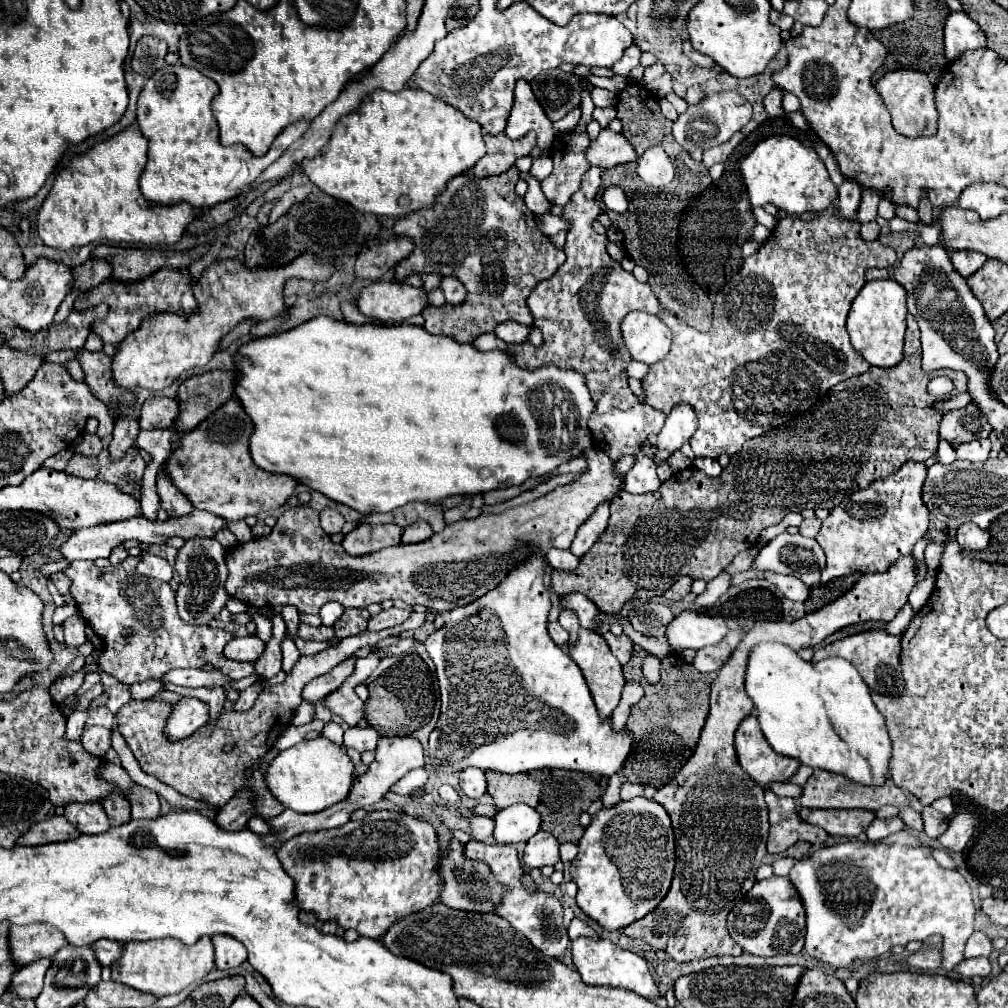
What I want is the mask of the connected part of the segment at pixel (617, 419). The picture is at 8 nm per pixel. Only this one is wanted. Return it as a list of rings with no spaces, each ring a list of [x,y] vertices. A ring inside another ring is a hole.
[[[590,167],[582,179],[582,187],[568,205],[564,207],[564,217],[572,221],[572,229],[566,237],[564,265],[546,281],[536,285],[532,295],[528,297],[528,309],[534,317],[534,327],[542,331],[544,343],[540,347],[532,347],[526,343],[507,345],[494,333],[480,335],[474,345],[480,351],[488,349],[506,349],[513,361],[524,369],[536,369],[548,363],[556,363],[558,367],[576,367],[588,379],[588,387],[592,391],[592,399],[596,403],[596,413],[588,421],[590,431],[594,433],[594,443],[598,449],[604,449],[612,459],[622,455],[636,455],[636,465],[626,473],[624,489],[630,493],[656,493],[662,485],[656,475],[656,463],[640,453],[640,443],[650,435],[662,429],[666,415],[642,405],[628,387],[626,367],[632,361],[628,353],[620,323],[630,311],[639,310],[656,315],[660,303],[652,293],[648,283],[640,283],[632,273],[624,271],[618,261],[614,261],[608,251],[606,235],[598,235],[592,229],[592,221],[602,213],[596,195],[602,181],[602,169]]]

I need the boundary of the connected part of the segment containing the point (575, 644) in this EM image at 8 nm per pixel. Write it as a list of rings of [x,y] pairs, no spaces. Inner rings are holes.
[[[562,611],[560,613],[560,625],[570,633],[570,641],[568,641],[568,655],[576,661],[576,665],[582,669],[584,677],[586,677],[586,683],[590,687],[590,693],[592,693],[592,699],[598,707],[598,713],[600,717],[610,717],[612,711],[616,709],[618,701],[620,701],[620,691],[624,687],[624,675],[622,675],[622,665],[618,663],[618,659],[612,655],[606,639],[596,633],[596,631],[590,631],[590,629],[584,629],[580,627],[576,615],[572,615],[572,611]]]

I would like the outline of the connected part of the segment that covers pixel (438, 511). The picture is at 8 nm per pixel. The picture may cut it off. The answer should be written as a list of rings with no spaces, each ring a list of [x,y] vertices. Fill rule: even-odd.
[[[412,501],[400,509],[390,511],[390,513],[374,513],[368,517],[366,523],[396,523],[400,527],[408,527],[408,525],[424,519],[438,533],[444,529],[444,517],[442,515],[444,515],[442,507],[432,507],[432,503]]]

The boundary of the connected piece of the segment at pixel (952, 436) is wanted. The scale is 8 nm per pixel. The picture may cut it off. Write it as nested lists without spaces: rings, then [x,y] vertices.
[[[974,405],[956,409],[956,411],[948,411],[942,417],[940,429],[938,429],[938,435],[942,439],[946,439],[952,447],[968,443],[972,439],[984,439],[990,433],[992,433],[992,429],[990,429],[988,421]]]

